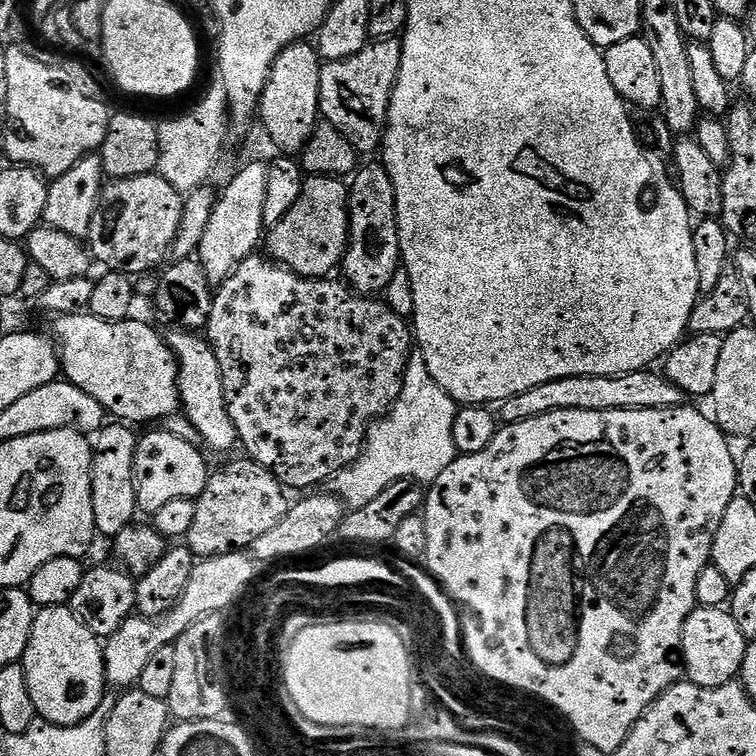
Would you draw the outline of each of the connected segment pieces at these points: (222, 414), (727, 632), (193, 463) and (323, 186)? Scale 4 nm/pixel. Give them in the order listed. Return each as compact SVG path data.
M172 330L176 332L167 333L168 346L176 356L176 363L180 365L180 403L183 415L188 415L190 423L196 427L196 432L216 452L228 452L237 447L236 427L228 417L228 404L224 400L224 387L222 386L222 370L218 366L218 358L214 354L212 345L208 343L203 335L192 330Z
M697 606L690 618L686 618L680 650L682 668L691 683L703 688L733 683L739 677L747 649L748 641L744 639L742 630L738 630L738 622L734 622L731 611Z
M148 432L136 441L134 458L136 480L136 507L141 513L154 514L177 498L196 501L206 490L210 467L208 460L187 440L176 432Z
M308 176L298 202L290 206L286 218L278 226L267 229L267 255L310 280L331 277L348 249L349 191L349 185L335 176Z

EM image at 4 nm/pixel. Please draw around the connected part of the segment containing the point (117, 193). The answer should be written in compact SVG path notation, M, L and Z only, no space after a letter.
M159 174L125 176L105 183L87 238L93 261L105 264L109 272L125 274L148 274L159 269L171 253L178 226L182 226L184 202L180 191Z

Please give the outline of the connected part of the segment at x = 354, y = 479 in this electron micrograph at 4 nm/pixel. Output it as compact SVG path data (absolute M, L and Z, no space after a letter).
M419 350L408 358L404 371L404 389L392 403L385 416L380 417L364 438L362 454L350 467L344 468L330 481L331 491L339 496L349 509L374 502L386 486L399 480L416 480L430 486L454 462L458 455L454 446L454 418L458 405L426 370L426 362Z

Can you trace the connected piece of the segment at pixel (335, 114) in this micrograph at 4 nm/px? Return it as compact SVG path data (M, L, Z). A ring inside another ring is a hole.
M373 39L354 58L329 60L320 69L320 114L334 126L361 154L381 147L388 128L390 98L402 66L402 43L399 39Z

